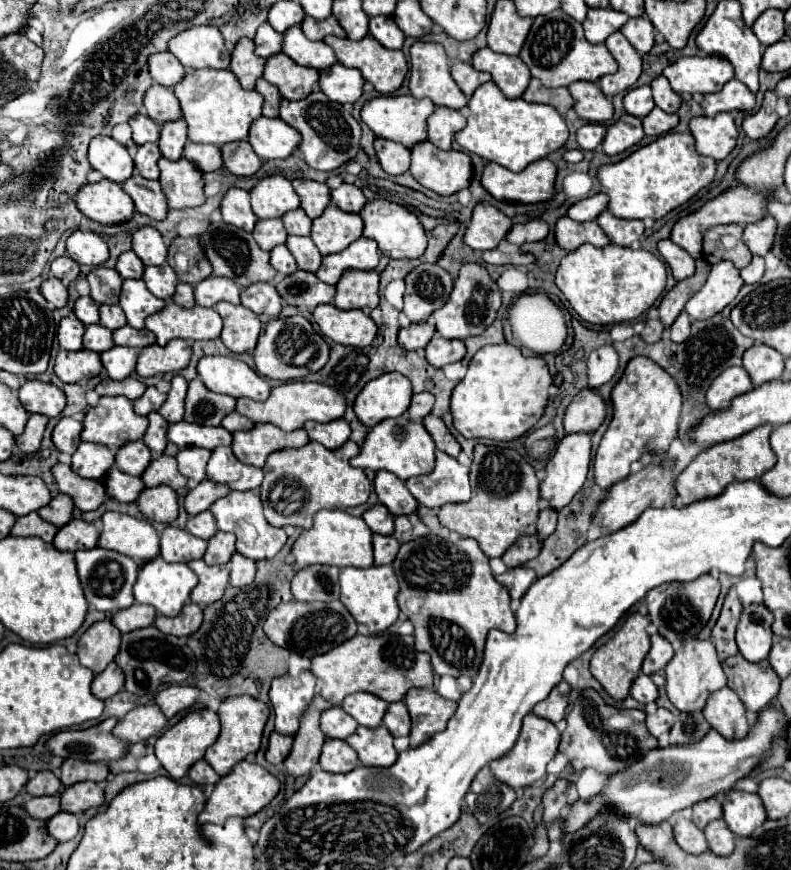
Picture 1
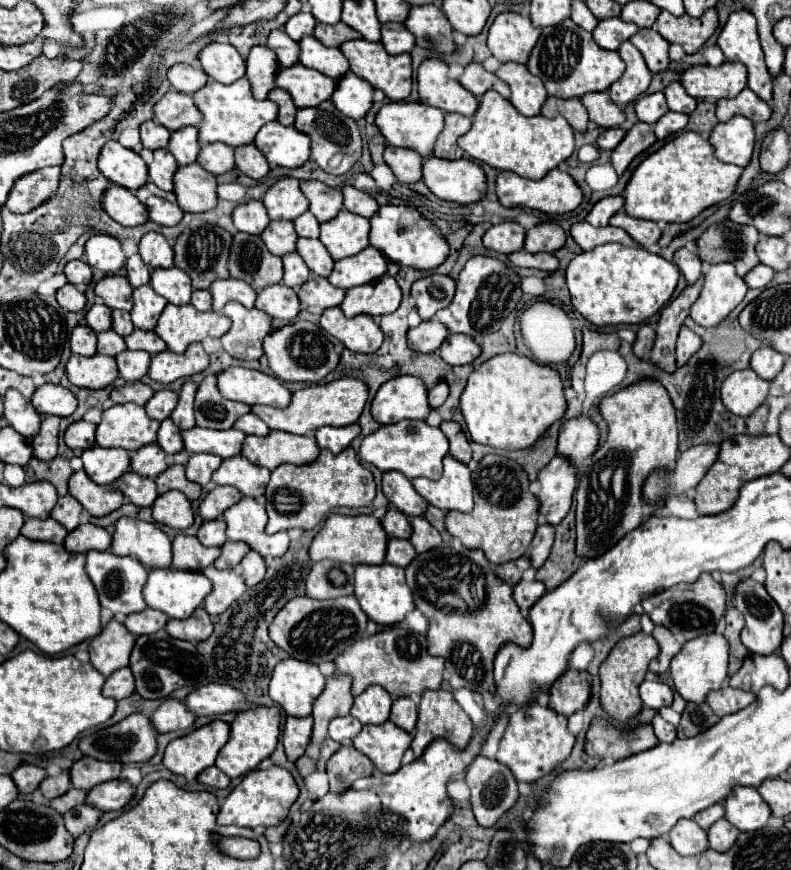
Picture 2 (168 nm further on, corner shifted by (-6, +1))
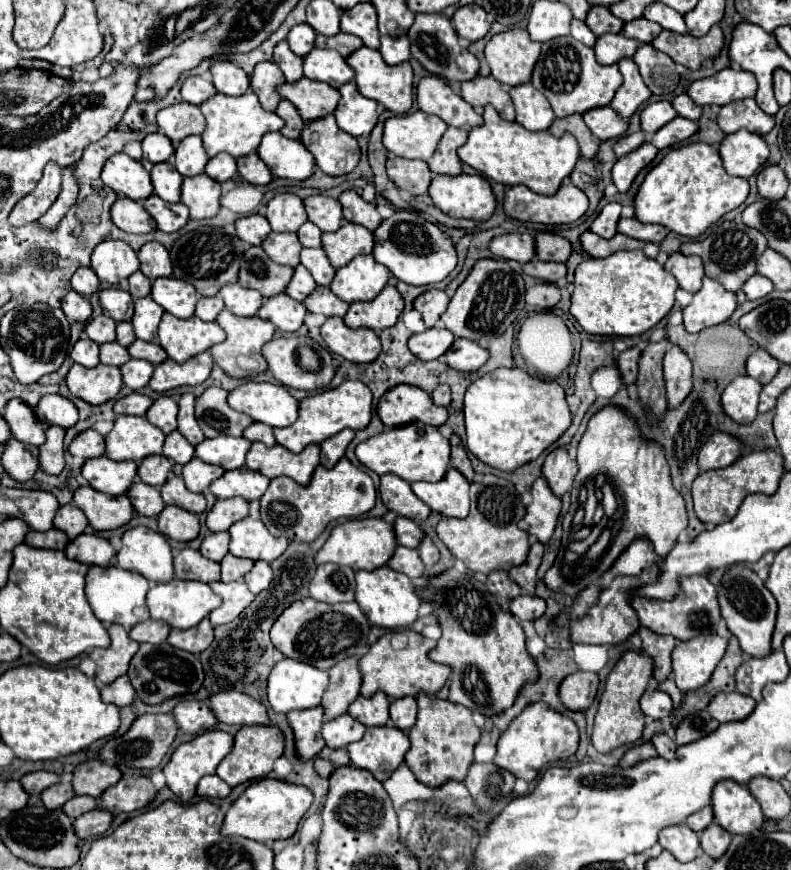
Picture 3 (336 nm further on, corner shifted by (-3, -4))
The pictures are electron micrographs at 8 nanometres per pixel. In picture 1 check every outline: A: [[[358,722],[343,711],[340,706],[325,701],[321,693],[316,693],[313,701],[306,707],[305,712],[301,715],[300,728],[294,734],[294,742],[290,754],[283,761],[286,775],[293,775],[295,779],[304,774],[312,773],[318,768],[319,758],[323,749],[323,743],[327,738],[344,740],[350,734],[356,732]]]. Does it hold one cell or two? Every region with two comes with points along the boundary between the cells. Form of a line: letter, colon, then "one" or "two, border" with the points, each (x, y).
A: two, border (333, 706), (327, 708), (319, 719), (320, 729), (327, 737)

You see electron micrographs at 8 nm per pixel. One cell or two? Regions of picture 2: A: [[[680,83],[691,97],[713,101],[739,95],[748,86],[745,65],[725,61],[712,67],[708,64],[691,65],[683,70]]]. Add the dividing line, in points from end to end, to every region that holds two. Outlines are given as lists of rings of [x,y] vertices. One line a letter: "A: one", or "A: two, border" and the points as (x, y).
A: one

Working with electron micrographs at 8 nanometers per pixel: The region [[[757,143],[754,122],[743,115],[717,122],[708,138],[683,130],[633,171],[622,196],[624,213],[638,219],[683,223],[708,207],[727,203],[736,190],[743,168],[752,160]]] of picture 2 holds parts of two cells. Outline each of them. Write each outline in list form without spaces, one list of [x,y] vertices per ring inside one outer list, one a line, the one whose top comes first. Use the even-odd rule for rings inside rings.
[[[743,115],[717,122],[708,135],[716,159],[744,168],[752,160],[757,143],[754,122]]]
[[[683,130],[655,153],[647,155],[633,171],[622,196],[624,213],[638,219],[683,223],[708,207],[727,203],[736,190],[743,168],[716,159],[708,138]]]

